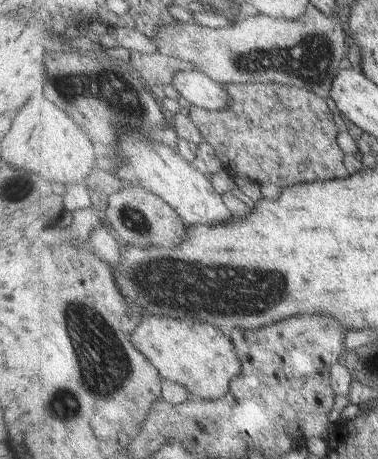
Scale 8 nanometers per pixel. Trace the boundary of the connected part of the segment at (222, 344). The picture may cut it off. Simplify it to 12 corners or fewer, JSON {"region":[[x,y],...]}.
{"region":[[143,316],[133,342],[169,383],[219,400],[243,372],[215,323]]}

